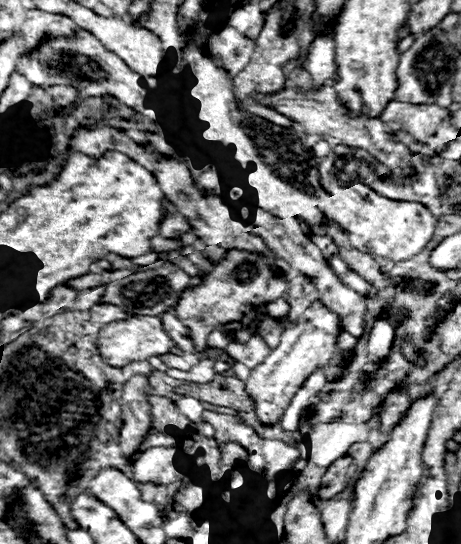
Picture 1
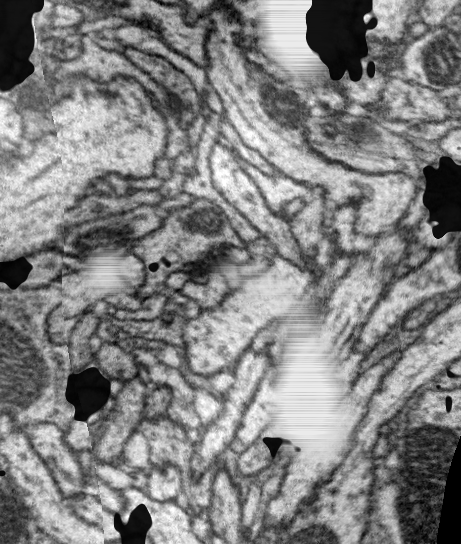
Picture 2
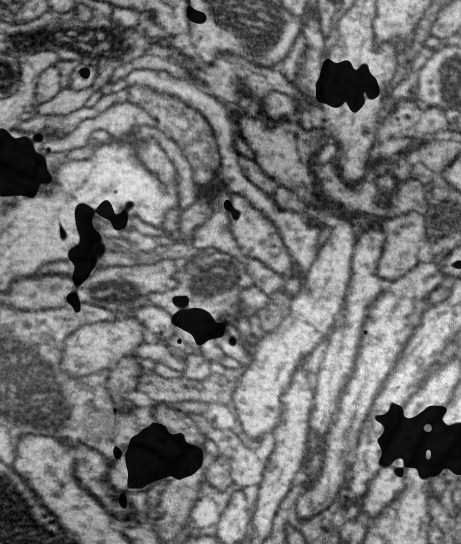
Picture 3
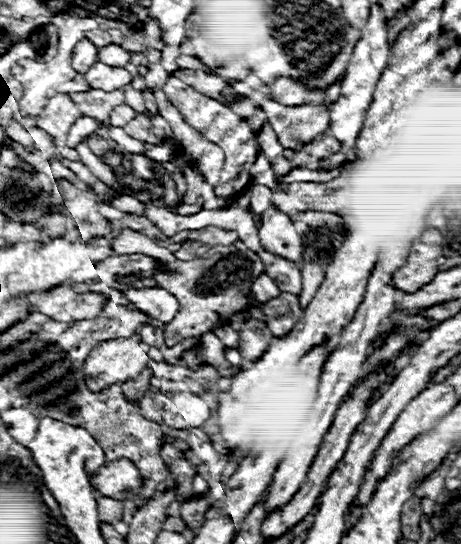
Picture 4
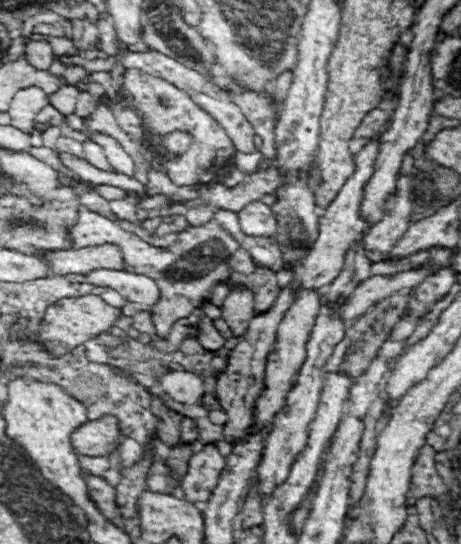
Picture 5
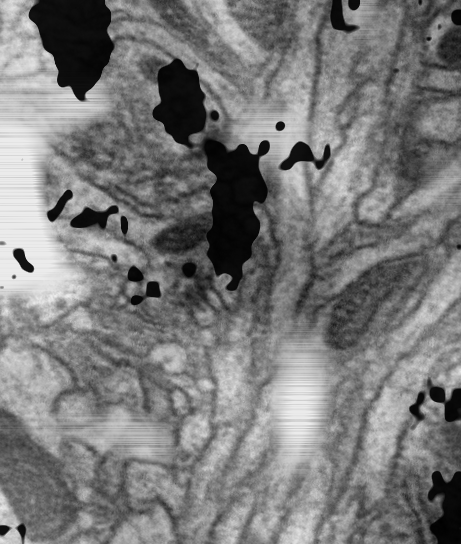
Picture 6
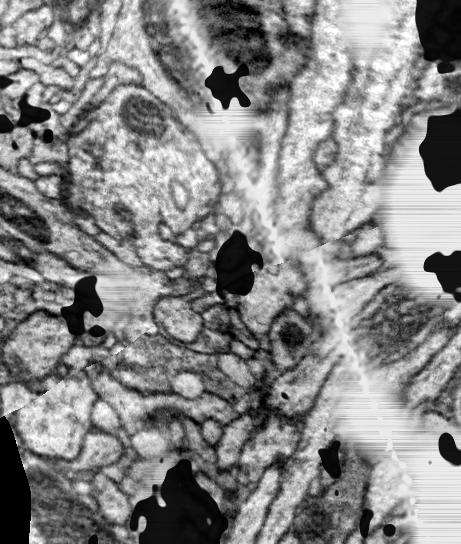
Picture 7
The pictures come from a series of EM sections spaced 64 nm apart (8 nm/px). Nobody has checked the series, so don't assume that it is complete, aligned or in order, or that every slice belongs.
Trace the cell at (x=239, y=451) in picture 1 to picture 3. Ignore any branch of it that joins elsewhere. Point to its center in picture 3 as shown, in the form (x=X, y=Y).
(x=219, y=473)

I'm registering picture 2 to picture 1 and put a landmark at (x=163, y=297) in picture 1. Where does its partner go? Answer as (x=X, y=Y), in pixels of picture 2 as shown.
(x=132, y=240)

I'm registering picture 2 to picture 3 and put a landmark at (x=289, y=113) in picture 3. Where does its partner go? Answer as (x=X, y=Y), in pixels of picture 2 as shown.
(x=263, y=77)

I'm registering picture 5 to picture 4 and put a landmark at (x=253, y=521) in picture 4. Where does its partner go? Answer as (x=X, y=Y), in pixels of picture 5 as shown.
(x=257, y=490)

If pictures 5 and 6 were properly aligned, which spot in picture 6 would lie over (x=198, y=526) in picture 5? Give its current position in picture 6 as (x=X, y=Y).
(x=186, y=495)

